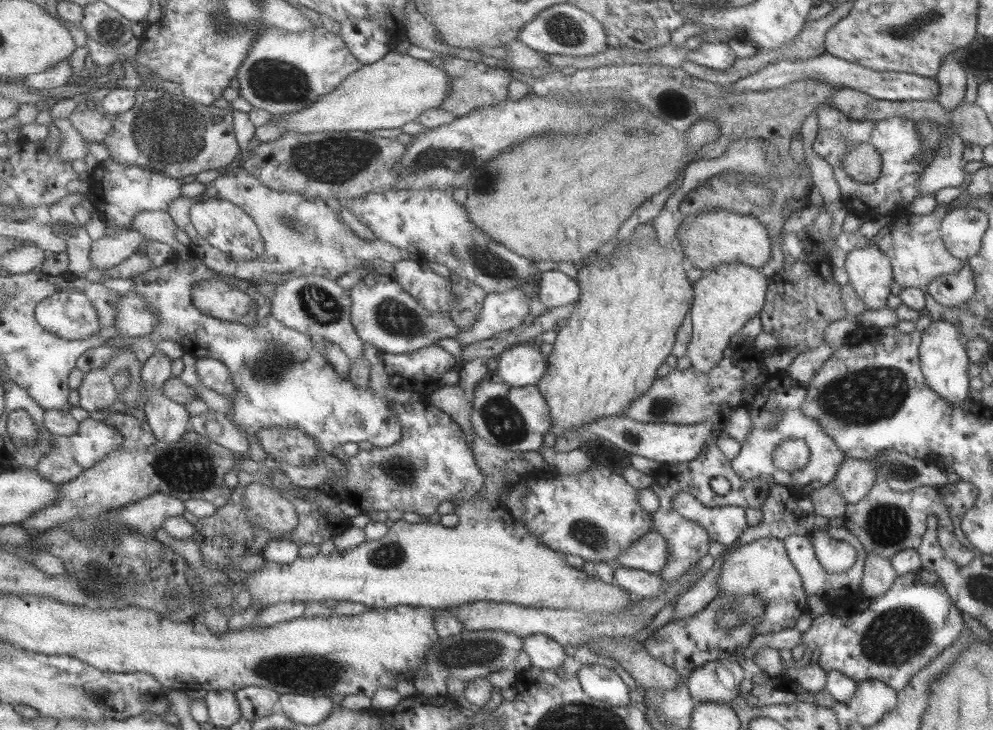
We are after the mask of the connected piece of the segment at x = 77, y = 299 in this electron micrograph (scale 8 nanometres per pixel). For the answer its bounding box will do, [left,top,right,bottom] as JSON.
[37,284,100,340]

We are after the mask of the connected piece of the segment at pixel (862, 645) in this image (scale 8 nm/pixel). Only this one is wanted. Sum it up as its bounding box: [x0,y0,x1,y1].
[802,568,965,691]

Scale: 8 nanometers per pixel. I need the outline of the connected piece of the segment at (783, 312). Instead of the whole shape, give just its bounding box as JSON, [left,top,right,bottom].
[760,262,846,351]

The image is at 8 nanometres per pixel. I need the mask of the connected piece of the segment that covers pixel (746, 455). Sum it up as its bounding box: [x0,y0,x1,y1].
[731,372,845,494]

